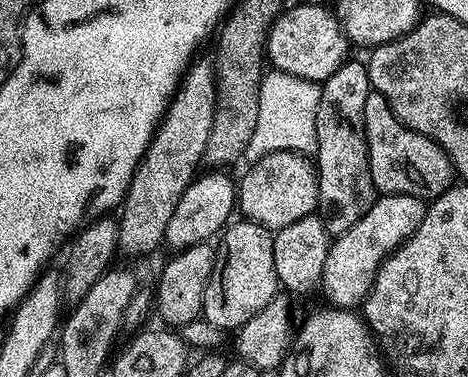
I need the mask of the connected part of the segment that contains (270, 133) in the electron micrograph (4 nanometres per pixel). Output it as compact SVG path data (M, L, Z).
M277 68L264 72L263 81L259 85L259 110L257 111L257 127L253 127L253 139L249 139L245 154L248 162L260 161L265 155L277 151L314 155L317 151L317 103L321 103L322 84L309 79L301 79L297 75L282 73Z

